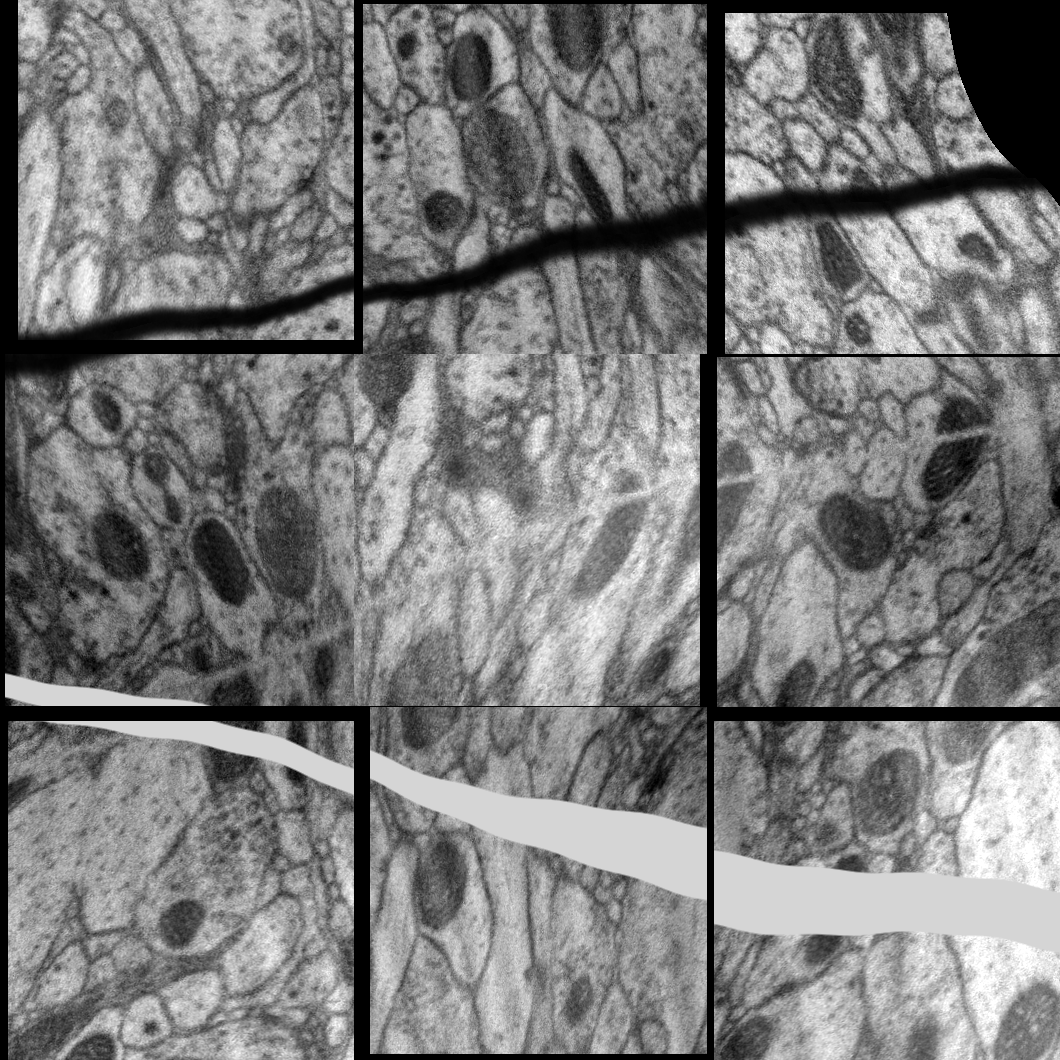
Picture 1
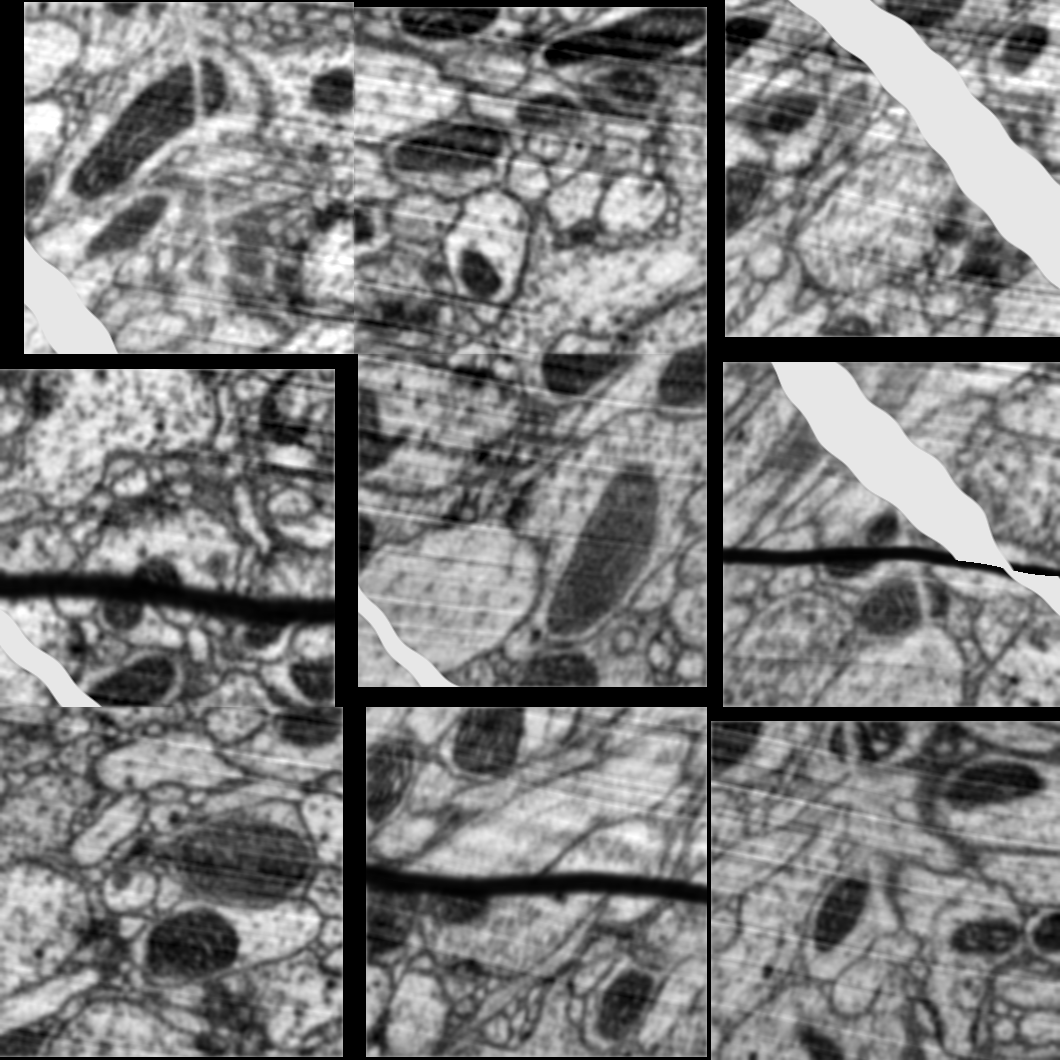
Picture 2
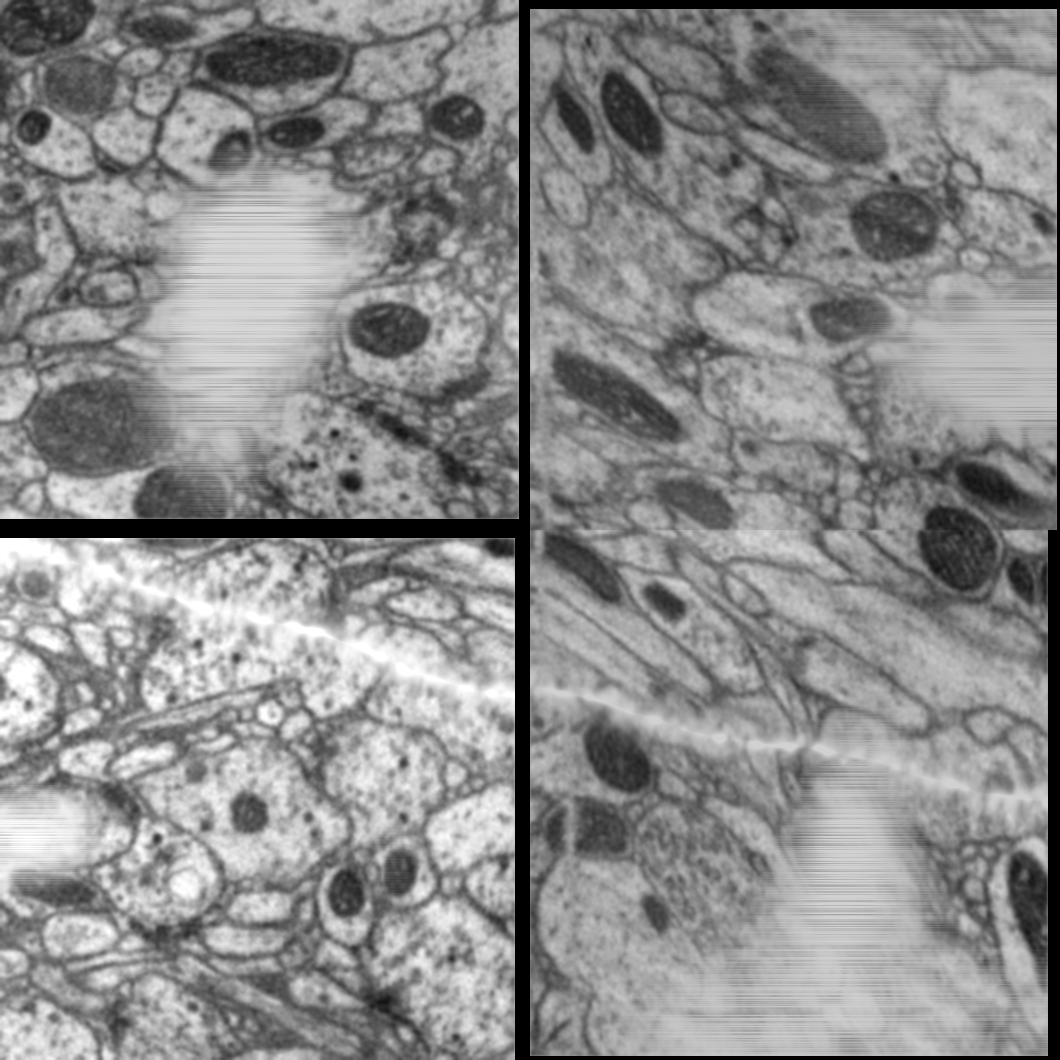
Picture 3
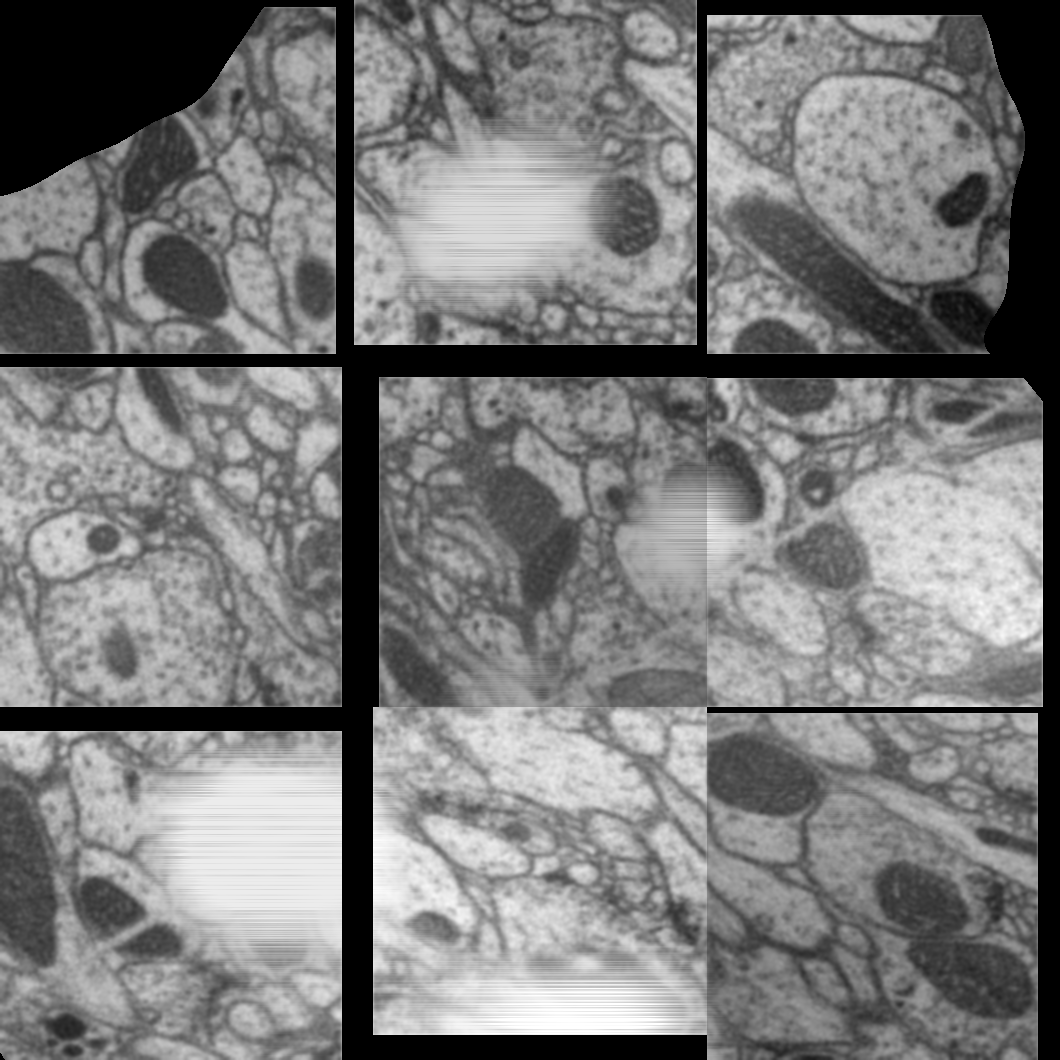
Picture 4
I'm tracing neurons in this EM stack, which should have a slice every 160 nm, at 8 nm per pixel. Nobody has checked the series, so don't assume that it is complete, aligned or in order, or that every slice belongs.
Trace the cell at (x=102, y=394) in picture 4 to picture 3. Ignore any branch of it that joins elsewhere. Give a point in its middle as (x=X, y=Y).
(x=112, y=288)

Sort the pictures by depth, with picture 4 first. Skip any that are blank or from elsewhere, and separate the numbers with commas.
4, 1, 2, 3

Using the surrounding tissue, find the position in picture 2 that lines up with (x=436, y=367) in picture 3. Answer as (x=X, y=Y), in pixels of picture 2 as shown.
(x=287, y=133)

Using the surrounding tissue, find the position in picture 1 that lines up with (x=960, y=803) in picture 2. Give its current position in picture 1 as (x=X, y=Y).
(x=1002, y=332)

